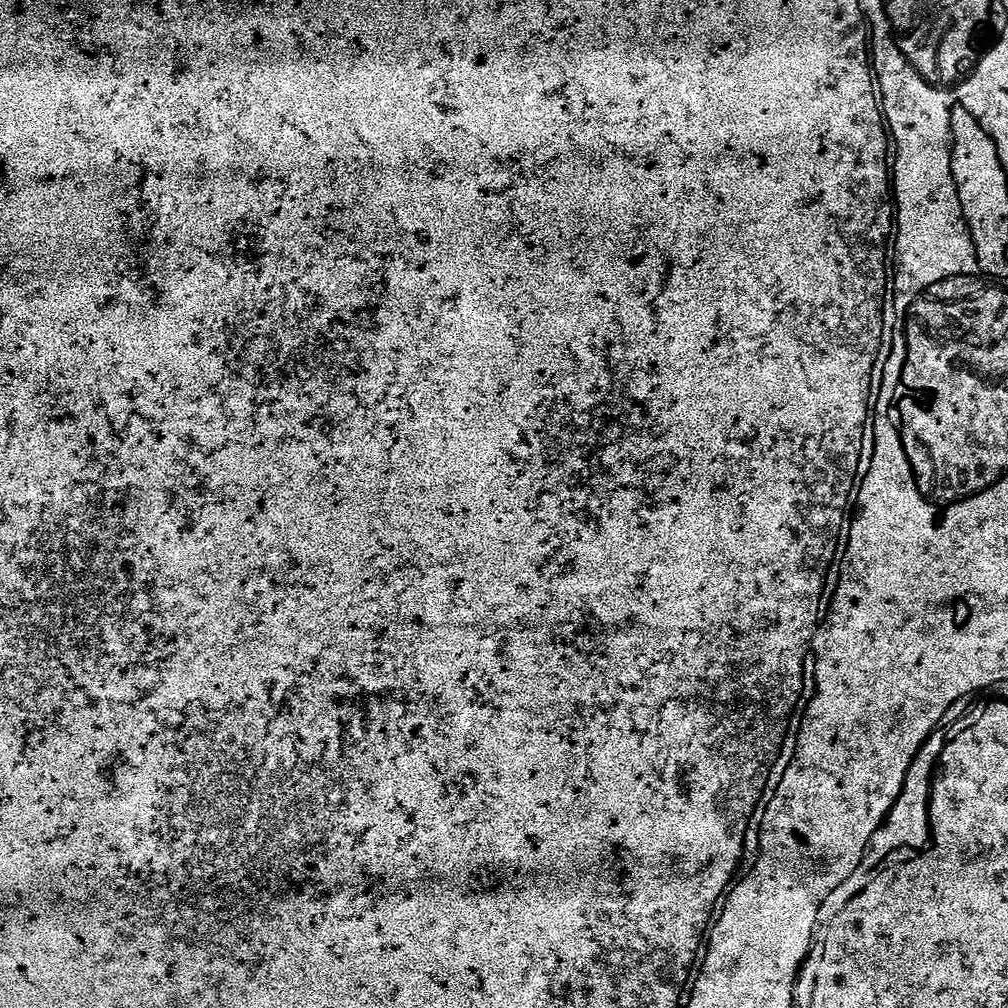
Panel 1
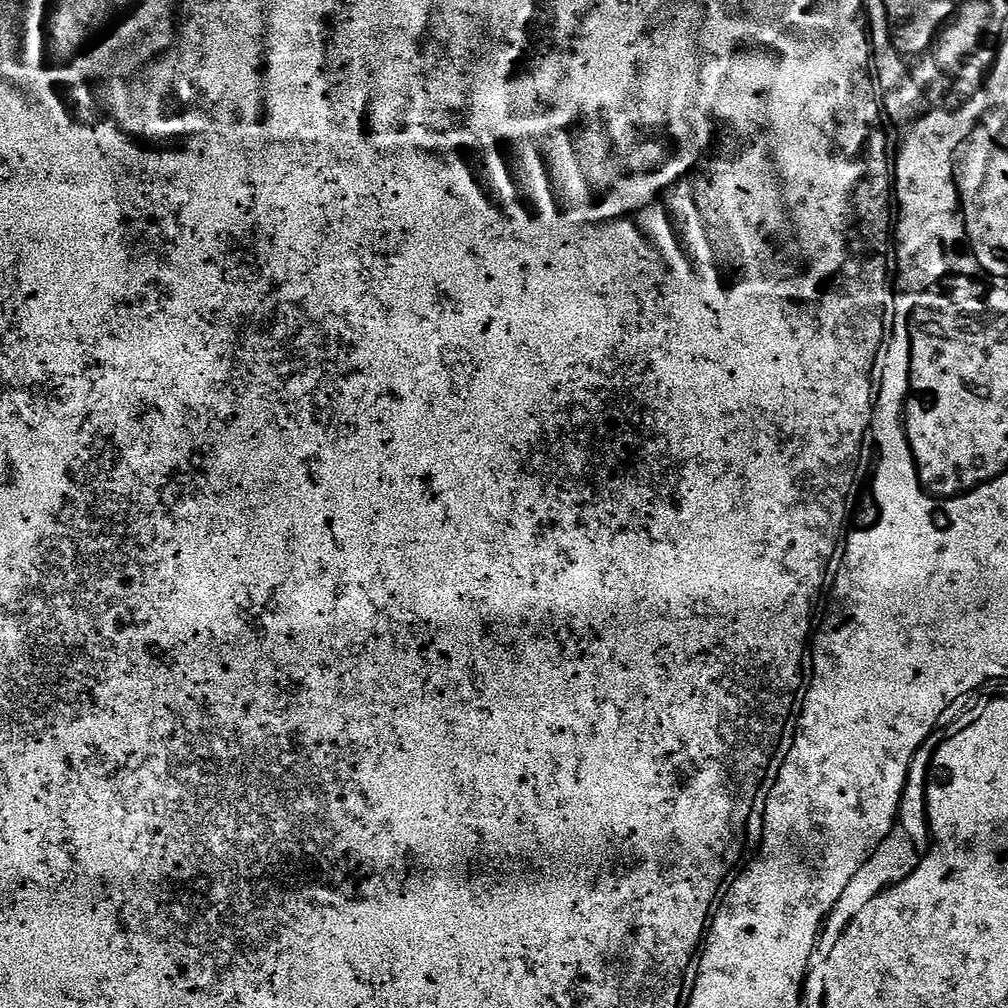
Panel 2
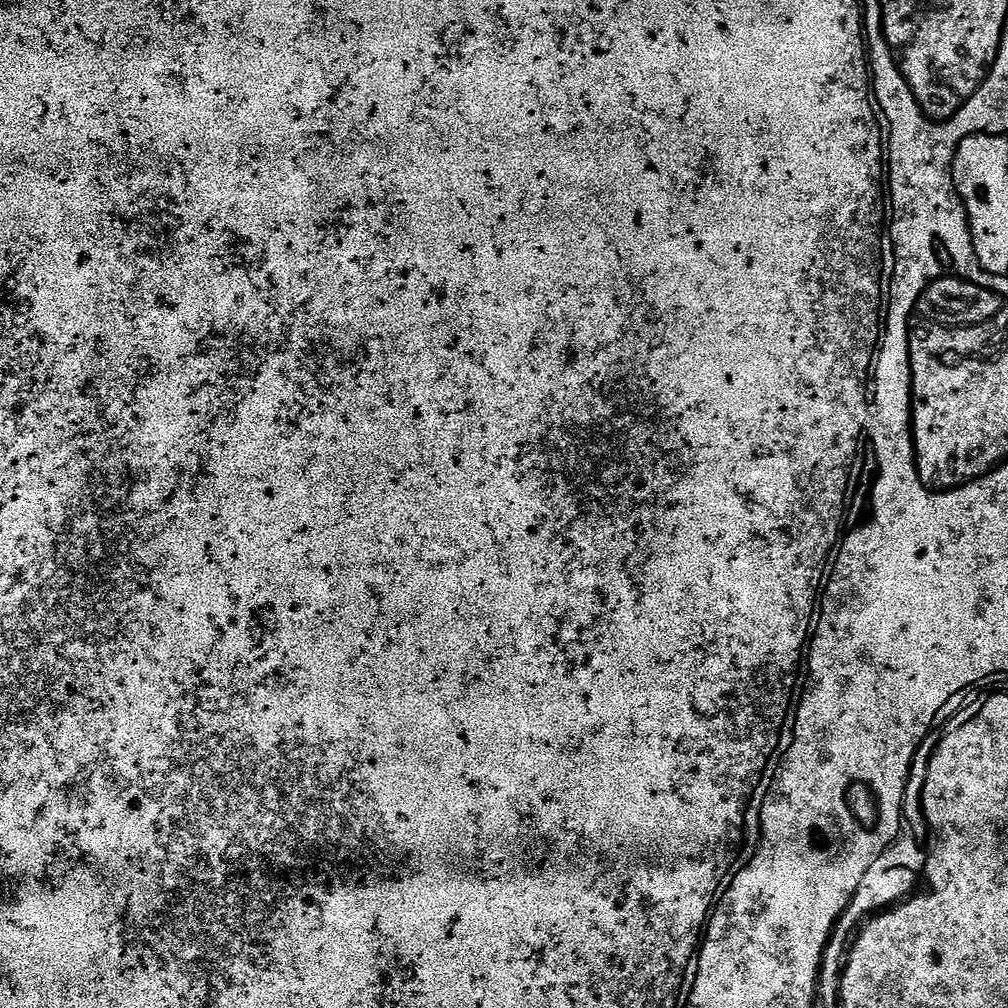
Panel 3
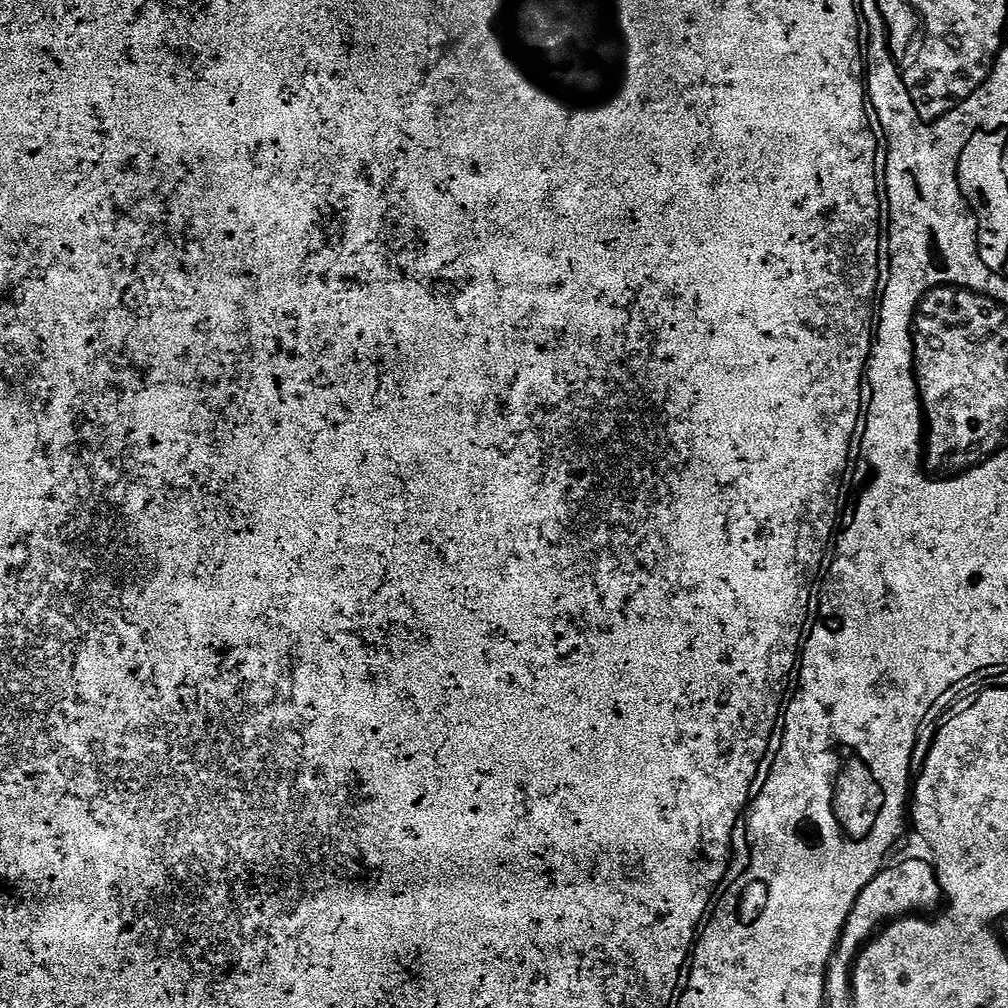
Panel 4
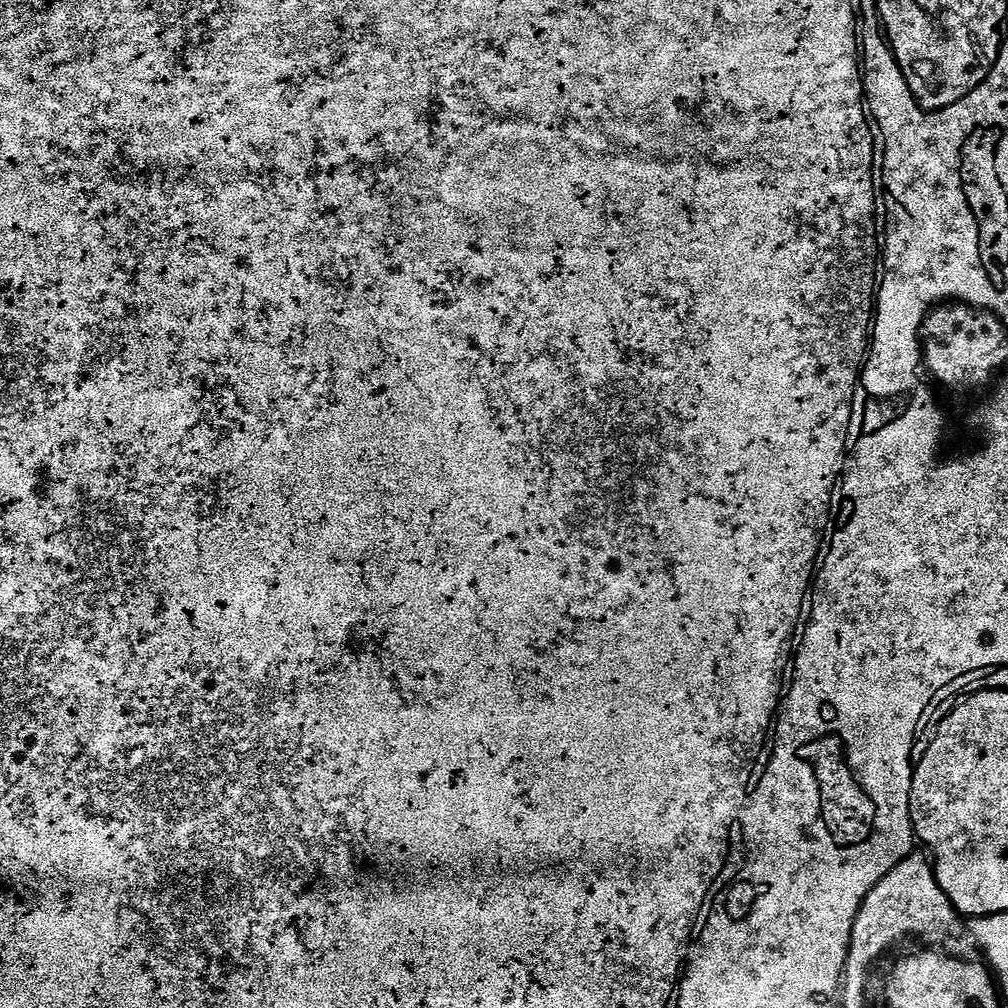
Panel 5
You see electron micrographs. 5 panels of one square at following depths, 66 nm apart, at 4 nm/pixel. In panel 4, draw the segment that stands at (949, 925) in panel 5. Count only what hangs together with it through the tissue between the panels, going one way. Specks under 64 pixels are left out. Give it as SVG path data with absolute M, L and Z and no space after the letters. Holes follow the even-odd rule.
M909 863L897 869L881 870L876 875L876 879L871 880L866 886L866 890L862 890L862 894L856 899L856 905L846 922L844 931L848 934L853 932L853 949L859 950L877 935L881 926L901 918L911 917L913 915L911 912L928 914L939 909L940 905L936 903L936 897L936 883L932 879L932 873L924 867L923 863ZM876 903L880 903L880 909L877 912Z

